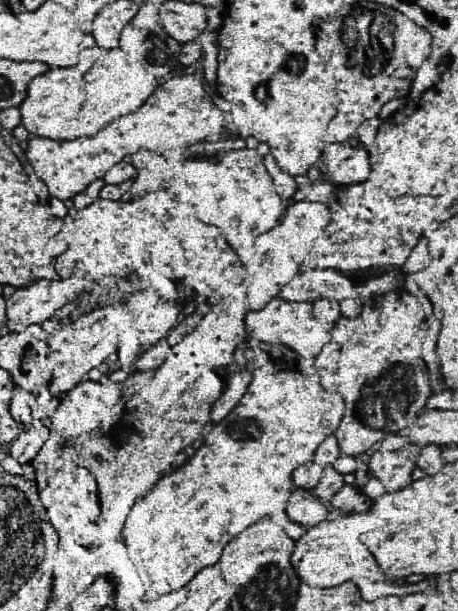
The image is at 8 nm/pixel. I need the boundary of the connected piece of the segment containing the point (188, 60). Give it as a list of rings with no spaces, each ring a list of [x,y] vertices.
[[[186,42],[186,44],[182,46],[180,60],[182,60],[184,64],[192,64],[192,62],[196,62],[196,60],[200,58],[200,54],[202,54],[202,48],[200,48],[198,42]]]

